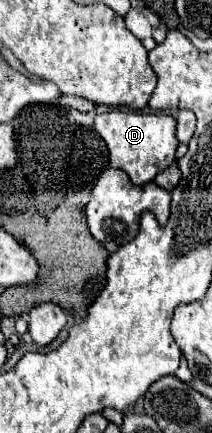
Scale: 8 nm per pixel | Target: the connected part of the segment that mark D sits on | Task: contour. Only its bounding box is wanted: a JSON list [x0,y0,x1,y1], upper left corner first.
[95,110,177,184]

